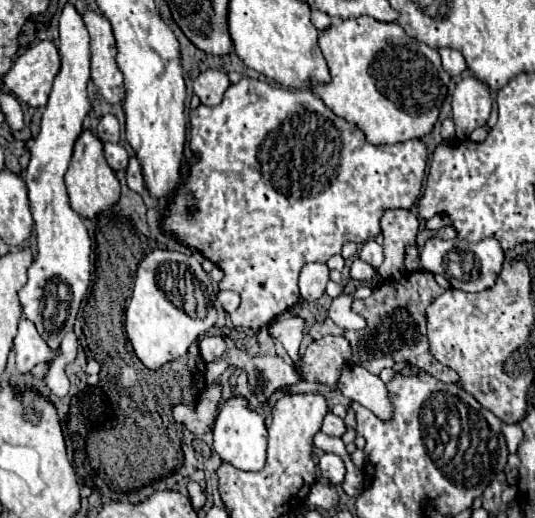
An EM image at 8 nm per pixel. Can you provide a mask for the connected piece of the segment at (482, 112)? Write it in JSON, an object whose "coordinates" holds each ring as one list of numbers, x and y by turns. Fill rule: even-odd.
{"coordinates":[[461,79,453,91,453,123,457,139,469,137,471,131,483,127,491,113,491,95,479,79]]}

